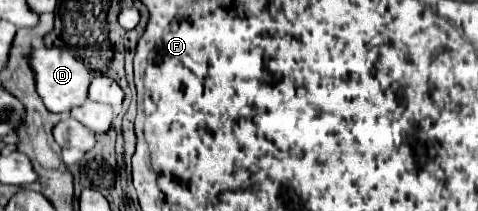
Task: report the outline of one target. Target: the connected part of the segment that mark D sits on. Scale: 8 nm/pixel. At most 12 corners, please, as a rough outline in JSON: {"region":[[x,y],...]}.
{"region":[[35,48],[31,66],[47,110],[83,106],[91,72],[61,48]]}

